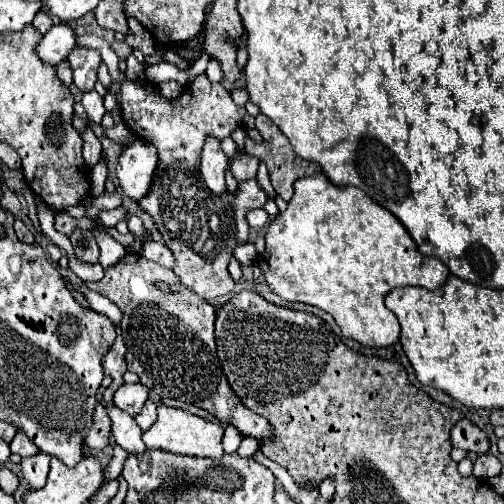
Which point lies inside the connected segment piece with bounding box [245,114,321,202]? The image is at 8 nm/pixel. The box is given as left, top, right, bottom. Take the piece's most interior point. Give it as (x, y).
(285, 168)

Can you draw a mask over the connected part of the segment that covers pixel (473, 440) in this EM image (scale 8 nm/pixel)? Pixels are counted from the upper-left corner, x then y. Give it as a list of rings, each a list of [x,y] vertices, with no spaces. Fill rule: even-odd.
[[[467,418],[455,424],[455,428],[451,430],[451,442],[455,448],[463,448],[465,452],[475,452],[477,456],[489,452],[487,434]]]

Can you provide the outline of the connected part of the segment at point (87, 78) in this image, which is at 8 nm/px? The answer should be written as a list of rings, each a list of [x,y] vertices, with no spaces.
[[[77,46],[67,60],[71,62],[71,68],[73,68],[75,86],[79,90],[83,90],[83,92],[91,90],[95,86],[95,82],[97,82],[97,68],[101,64],[99,52]]]

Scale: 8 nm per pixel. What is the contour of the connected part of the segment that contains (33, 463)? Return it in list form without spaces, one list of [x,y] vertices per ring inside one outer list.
[[[39,452],[31,458],[23,458],[21,460],[21,468],[23,468],[23,476],[25,480],[31,484],[31,488],[43,488],[47,482],[47,474],[49,474],[49,456]]]

